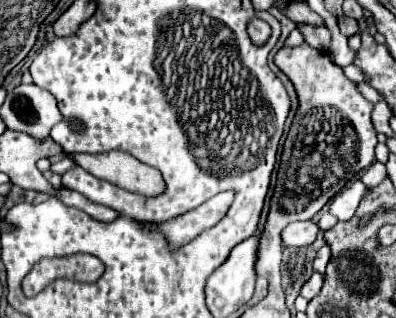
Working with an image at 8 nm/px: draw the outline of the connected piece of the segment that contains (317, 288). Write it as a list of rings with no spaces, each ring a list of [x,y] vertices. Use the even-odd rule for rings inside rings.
[[[315,272],[315,274],[311,276],[311,280],[303,286],[301,296],[303,296],[303,298],[307,298],[307,300],[311,300],[311,298],[315,298],[315,296],[321,292],[321,286],[323,286],[323,274]]]

